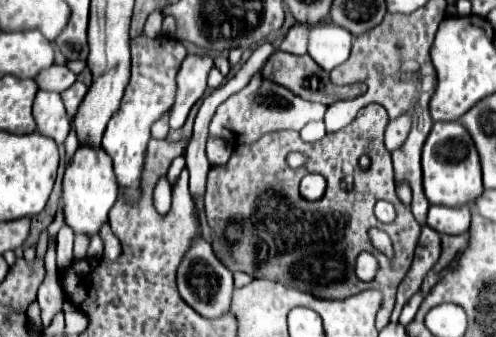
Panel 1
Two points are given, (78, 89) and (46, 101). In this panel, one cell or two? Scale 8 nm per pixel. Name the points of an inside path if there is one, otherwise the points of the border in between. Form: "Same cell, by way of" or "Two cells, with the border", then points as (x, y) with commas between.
Two cells, with the border (61, 93), (61, 97), (66, 112), (68, 113), (68, 116), (71, 118)

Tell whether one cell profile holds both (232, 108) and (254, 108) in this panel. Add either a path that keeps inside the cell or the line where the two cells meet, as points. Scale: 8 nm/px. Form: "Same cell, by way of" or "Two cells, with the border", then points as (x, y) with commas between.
Same cell, by way of (242, 111)

